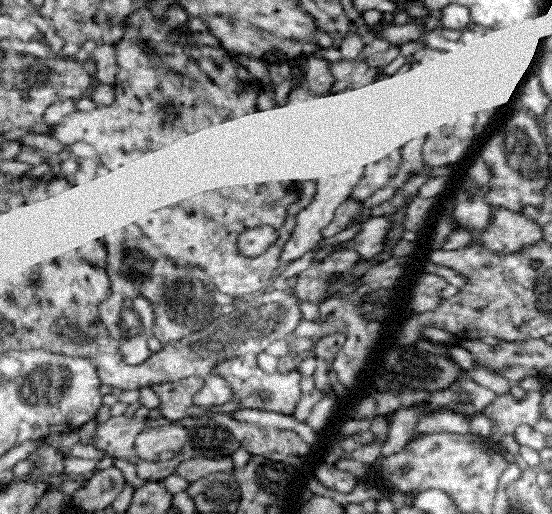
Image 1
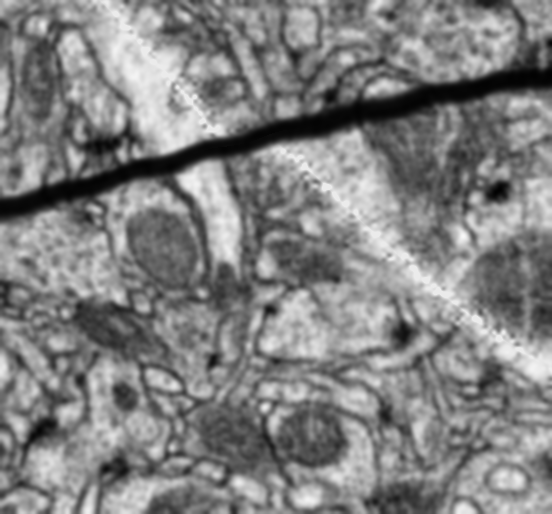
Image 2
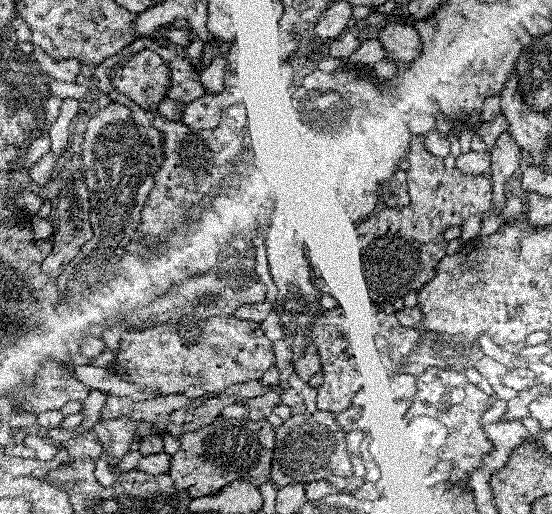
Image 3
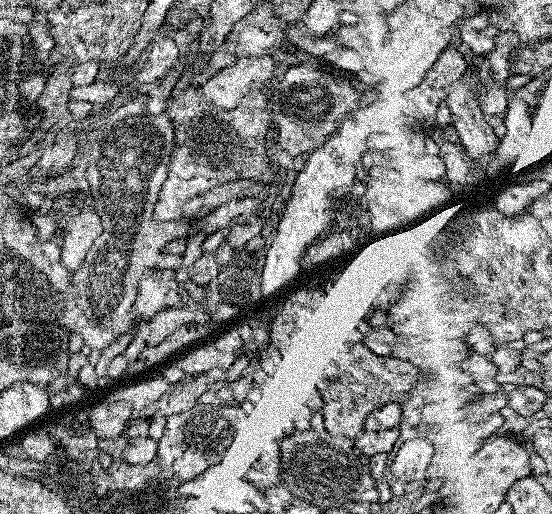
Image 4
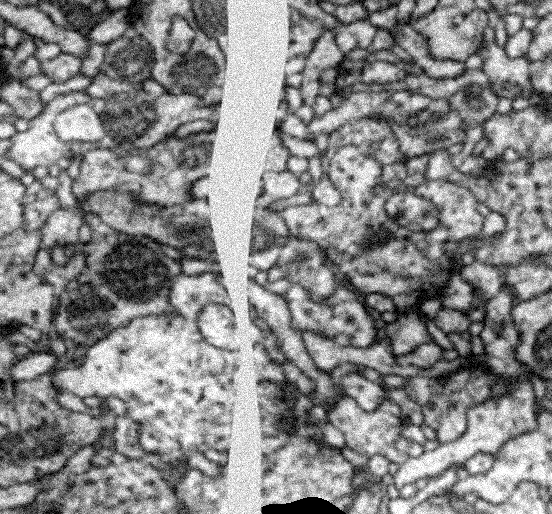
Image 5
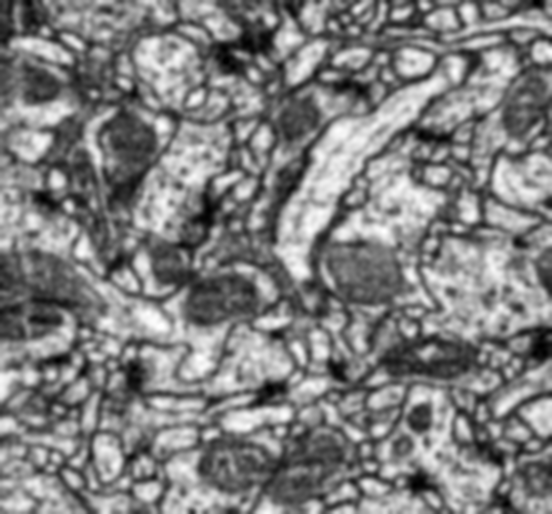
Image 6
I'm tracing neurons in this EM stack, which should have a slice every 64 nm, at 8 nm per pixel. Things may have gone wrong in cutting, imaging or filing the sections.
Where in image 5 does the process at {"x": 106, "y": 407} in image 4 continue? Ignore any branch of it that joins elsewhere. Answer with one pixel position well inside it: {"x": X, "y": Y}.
{"x": 65, "y": 66}

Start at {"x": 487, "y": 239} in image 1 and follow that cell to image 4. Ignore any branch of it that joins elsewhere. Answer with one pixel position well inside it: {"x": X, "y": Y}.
{"x": 514, "y": 197}

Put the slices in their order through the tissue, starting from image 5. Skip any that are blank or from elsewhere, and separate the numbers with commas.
5, 1, 6, 2, 3, 4

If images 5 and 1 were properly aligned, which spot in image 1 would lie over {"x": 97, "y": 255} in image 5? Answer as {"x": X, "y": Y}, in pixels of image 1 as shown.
{"x": 161, "y": 322}

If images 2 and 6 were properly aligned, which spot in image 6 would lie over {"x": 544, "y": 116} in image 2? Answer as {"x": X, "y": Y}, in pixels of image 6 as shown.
{"x": 3, "y": 124}

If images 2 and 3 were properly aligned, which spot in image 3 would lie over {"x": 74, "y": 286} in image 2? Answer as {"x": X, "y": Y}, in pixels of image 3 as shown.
{"x": 480, "y": 325}

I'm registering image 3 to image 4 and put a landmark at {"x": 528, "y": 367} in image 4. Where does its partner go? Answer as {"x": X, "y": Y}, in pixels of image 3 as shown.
{"x": 536, "y": 371}

